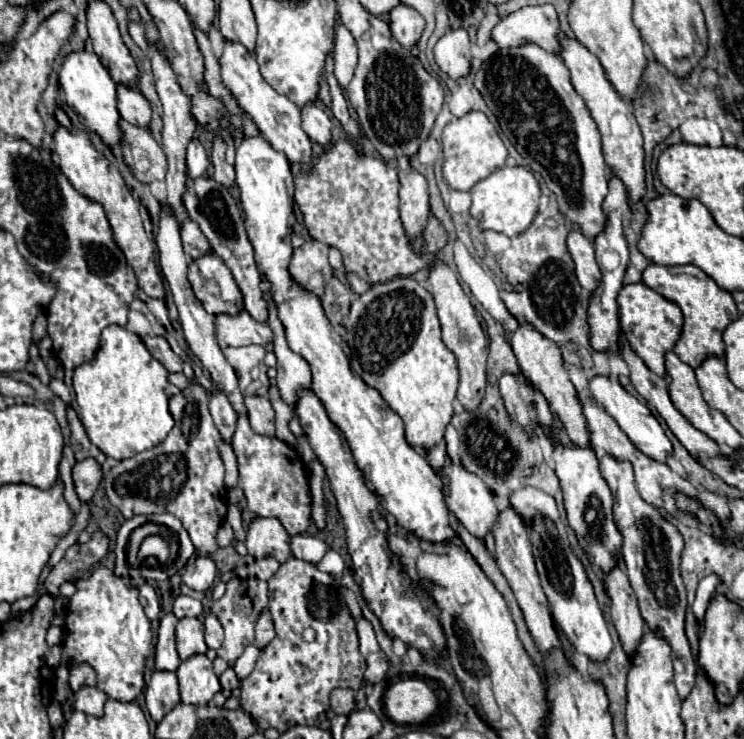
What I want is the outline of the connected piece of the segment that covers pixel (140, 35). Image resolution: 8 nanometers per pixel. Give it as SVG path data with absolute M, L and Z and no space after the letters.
M130 22L130 36L132 36L132 40L138 44L140 50L148 50L148 48L150 48L142 24L134 24L134 22Z

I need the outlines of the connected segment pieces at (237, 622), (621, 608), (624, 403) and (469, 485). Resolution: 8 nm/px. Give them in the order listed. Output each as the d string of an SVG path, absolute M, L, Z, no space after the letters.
M256 576L232 578L230 582L226 582L226 594L212 604L212 612L220 620L224 632L226 632L226 638L222 642L222 648L218 650L218 656L222 660L226 660L230 668L240 658L244 648L250 644L248 636L254 636L254 626L256 626L256 622L266 606L268 606L268 582L258 580Z
M618 566L606 574L604 582L606 582L606 592L612 600L612 622L618 630L626 654L632 656L646 628L646 622L642 620L638 610L634 590L630 588L626 572Z
M594 376L590 380L590 394L596 398L596 402L600 402L604 406L604 410L616 420L616 424L624 430L624 434L630 438L630 442L640 452L644 452L646 456L650 456L658 462L666 460L666 456L672 452L672 444L670 444L668 436L664 434L664 428L660 426L660 422L648 410L648 406L644 406L638 398L628 394L618 380L612 380L608 376Z
M446 464L440 470L440 476L444 482L442 490L444 490L444 500L446 500L448 510L462 522L462 526L468 532L472 532L474 536L484 540L490 534L494 520L498 518L498 510L496 510L496 504L492 500L492 492L486 488L486 484L478 476L474 476L472 472L466 472L466 468L460 464Z

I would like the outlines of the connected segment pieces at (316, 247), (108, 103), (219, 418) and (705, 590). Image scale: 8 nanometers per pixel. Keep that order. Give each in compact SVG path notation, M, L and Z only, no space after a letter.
M308 238L298 250L294 250L288 270L300 288L320 298L324 286L334 276L328 264L328 246Z
M88 50L70 52L62 62L58 78L60 78L60 86L64 90L64 96L66 96L66 104L80 114L80 118L84 120L82 124L86 128L90 128L92 132L96 132L104 140L104 144L108 144L108 146L118 144L122 132L118 126L120 112L116 108L116 82L110 78L110 74L104 68L104 64L100 62L100 58Z
M214 388L214 390L210 392L210 404L208 404L208 406L210 406L210 414L212 414L214 424L216 424L216 428L220 430L222 438L224 438L226 442L230 442L230 438L232 438L232 434L234 434L234 428L236 428L238 416L236 416L232 404L228 402L226 394L224 394L222 390Z
M710 574L706 576L700 584L698 584L698 590L696 590L696 600L692 604L692 612L694 612L694 620L698 620L698 624L702 624L702 618L704 618L704 610L710 602L710 598L714 596L714 592L718 590L718 586L722 584L722 580L718 580L718 576Z

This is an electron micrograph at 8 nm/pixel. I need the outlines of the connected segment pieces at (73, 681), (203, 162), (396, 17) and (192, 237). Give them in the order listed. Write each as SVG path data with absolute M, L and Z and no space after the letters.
M76 664L70 668L70 688L76 692L80 686L96 686L96 672L90 664Z
M192 140L186 148L186 172L190 178L198 178L206 172L210 160L206 156L206 150L198 140Z
M398 4L390 10L390 32L404 48L412 48L418 42L424 26L426 22L422 16L418 16L418 12L406 4Z
M192 220L182 222L182 242L184 242L184 252L190 254L192 258L200 258L212 250L210 242L206 240L198 224L194 224Z

